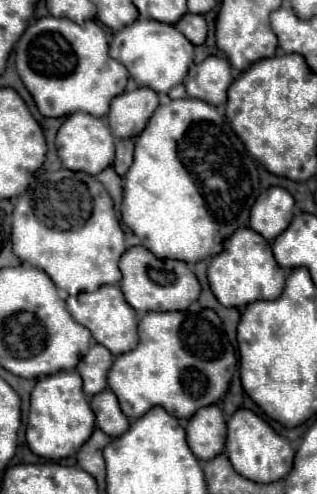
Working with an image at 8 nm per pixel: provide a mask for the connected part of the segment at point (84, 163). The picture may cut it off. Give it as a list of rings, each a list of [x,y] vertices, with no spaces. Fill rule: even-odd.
[[[74,113],[70,115],[56,135],[58,155],[66,169],[72,171],[84,171],[88,175],[98,175],[114,161],[114,137],[106,125],[104,119],[92,117],[90,113]]]

